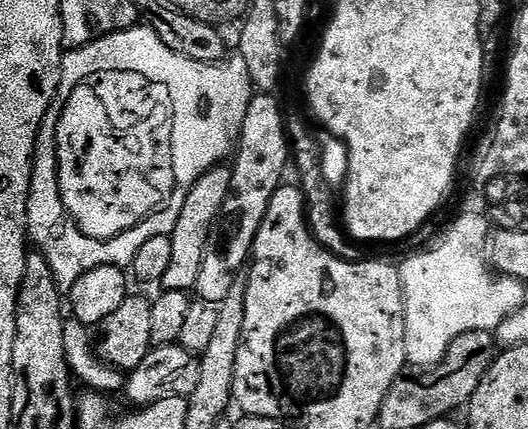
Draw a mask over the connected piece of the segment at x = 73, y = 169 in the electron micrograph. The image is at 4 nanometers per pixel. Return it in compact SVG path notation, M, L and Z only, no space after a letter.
M146 26L114 32L86 44L83 48L72 48L64 55L63 72L59 75L59 89L45 114L43 125L39 127L39 138L31 170L31 193L27 195L27 231L30 243L42 252L49 262L53 278L60 289L70 290L77 282L77 278L81 278L81 274L97 266L106 264L129 266L137 250L141 250L141 246L145 246L149 238L171 235L173 226L177 226L181 206L185 206L185 198L197 182L197 178L201 178L220 162L226 161L223 160L226 156L228 159L237 140L237 129L245 118L245 110L252 95L253 89L247 67L238 54L232 55L232 60L227 58L213 64L197 62L193 58L185 58L169 50L169 46L165 46L165 42L157 38L155 31Z

